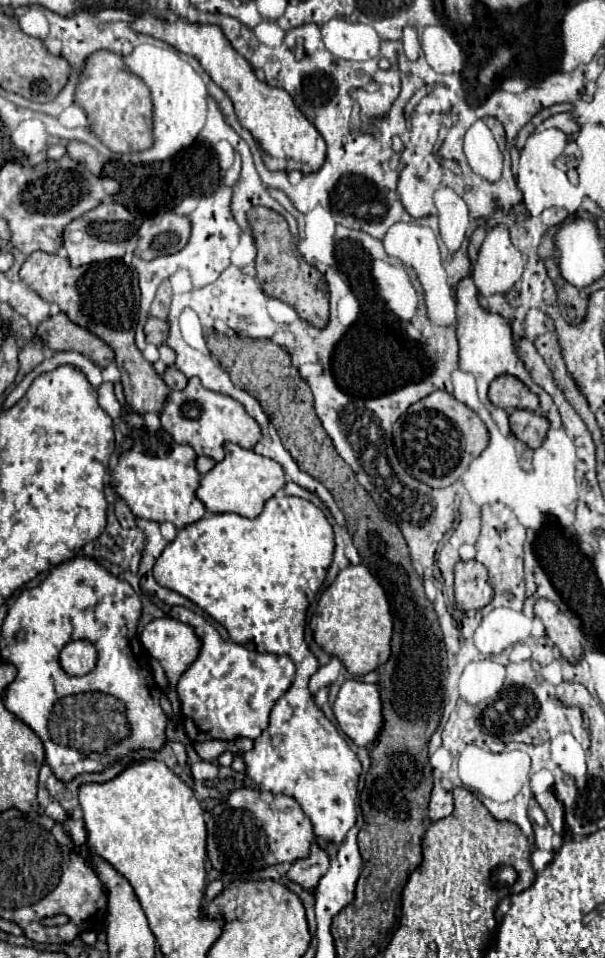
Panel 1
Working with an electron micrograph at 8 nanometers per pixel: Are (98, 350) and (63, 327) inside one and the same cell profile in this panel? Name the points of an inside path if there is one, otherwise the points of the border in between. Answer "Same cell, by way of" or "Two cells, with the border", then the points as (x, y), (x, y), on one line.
Same cell, by way of (81, 339)

